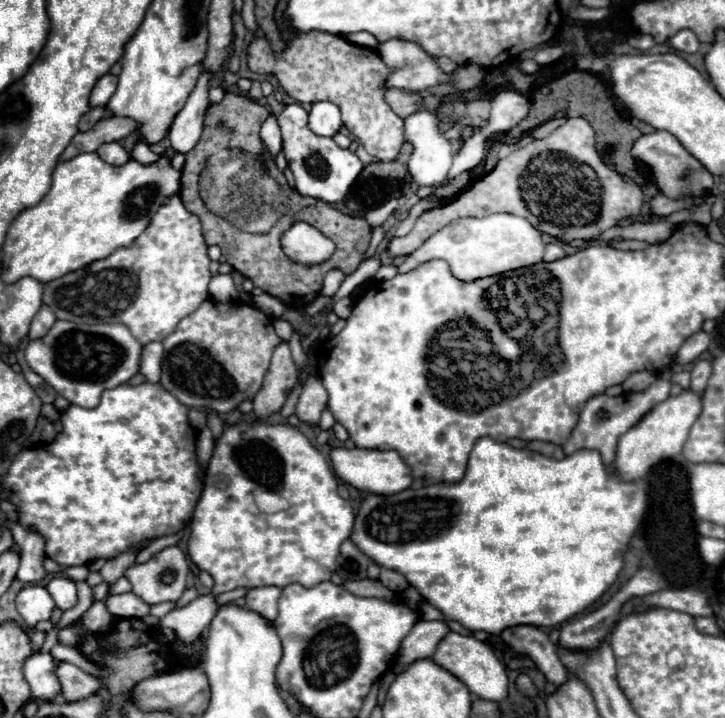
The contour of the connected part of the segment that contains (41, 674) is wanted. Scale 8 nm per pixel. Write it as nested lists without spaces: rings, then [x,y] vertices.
[[[32,654],[24,662],[24,676],[30,684],[32,698],[30,700],[42,700],[52,702],[60,694],[60,680],[54,674],[56,662],[50,654]]]

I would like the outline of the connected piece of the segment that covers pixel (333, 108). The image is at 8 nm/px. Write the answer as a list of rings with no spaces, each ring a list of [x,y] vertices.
[[[316,102],[316,104],[312,104],[308,126],[310,126],[310,130],[314,134],[332,138],[342,128],[340,108],[336,104],[332,104],[332,102]]]

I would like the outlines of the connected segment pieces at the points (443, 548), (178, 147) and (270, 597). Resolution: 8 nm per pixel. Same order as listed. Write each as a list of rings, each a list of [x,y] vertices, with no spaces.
[[[480,438],[470,452],[466,476],[458,484],[434,484],[434,486],[424,486],[418,490],[408,488],[392,496],[368,494],[356,514],[356,524],[350,538],[376,564],[402,572],[406,580],[422,594],[422,598],[426,598],[432,606],[442,610],[446,618],[458,620],[464,628],[472,632],[482,630],[482,632],[498,636],[504,628],[520,626],[520,624],[530,624],[538,628],[554,628],[574,618],[576,614],[584,612],[588,606],[592,606],[616,582],[624,564],[624,554],[630,546],[632,536],[642,528],[646,512],[648,512],[648,496],[644,488],[638,482],[622,480],[614,468],[606,468],[602,464],[600,452],[596,450],[578,450],[572,456],[554,460],[532,450],[512,448],[492,438]]]
[[[202,72],[196,88],[192,90],[192,94],[186,102],[186,106],[180,110],[180,114],[172,122],[168,138],[170,138],[174,152],[186,154],[200,140],[204,112],[210,106],[210,102],[208,102],[208,80],[210,80],[208,72]]]
[[[262,586],[262,588],[252,588],[246,594],[246,608],[258,612],[266,620],[274,622],[278,616],[278,598],[280,598],[280,588],[276,586]]]

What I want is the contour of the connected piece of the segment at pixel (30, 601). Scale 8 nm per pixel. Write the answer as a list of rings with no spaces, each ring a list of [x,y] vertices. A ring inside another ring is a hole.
[[[40,584],[24,586],[16,596],[16,610],[24,618],[26,628],[34,628],[40,620],[48,620],[54,608],[54,600]]]

